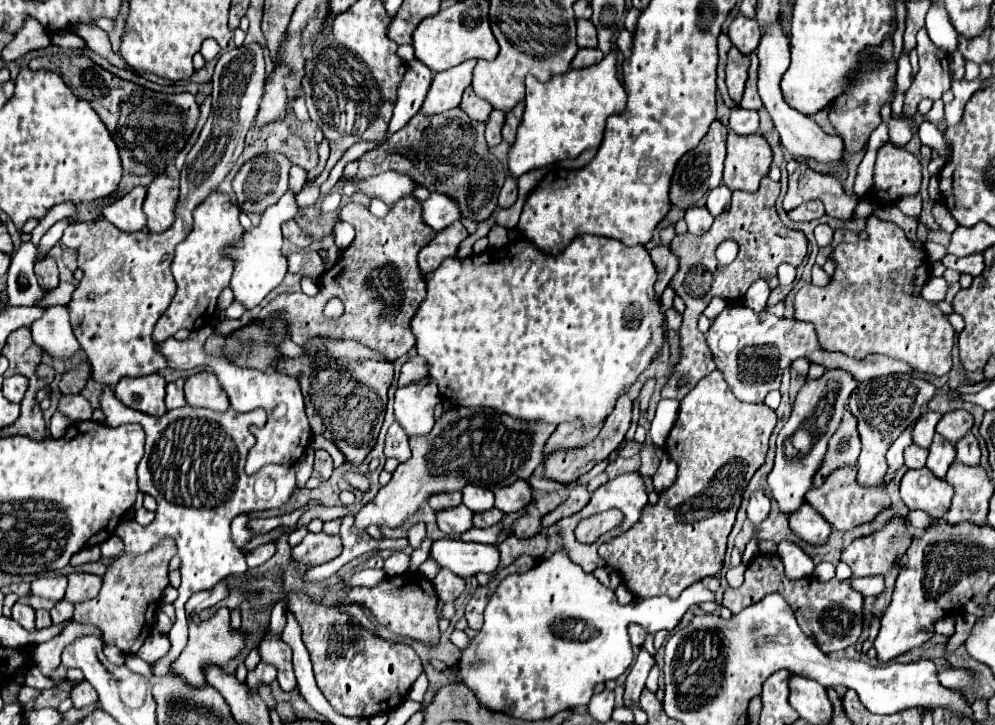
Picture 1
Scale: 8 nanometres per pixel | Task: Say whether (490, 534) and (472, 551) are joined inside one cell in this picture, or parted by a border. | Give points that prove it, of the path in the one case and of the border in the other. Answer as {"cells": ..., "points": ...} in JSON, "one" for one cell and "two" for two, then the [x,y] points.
{"cells":"two","points":[[460,539],[463,540],[463,542],[478,542],[481,544],[495,545]]}

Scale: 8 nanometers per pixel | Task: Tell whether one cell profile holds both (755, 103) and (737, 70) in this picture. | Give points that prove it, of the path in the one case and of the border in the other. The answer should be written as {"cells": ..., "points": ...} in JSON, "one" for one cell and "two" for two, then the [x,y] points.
{"cells":"two","points":[[739,105],[739,102],[741,102],[741,100],[743,99],[744,89],[748,78],[748,69],[750,66],[749,57]]}

